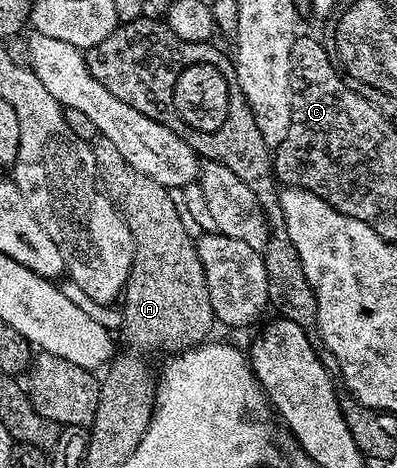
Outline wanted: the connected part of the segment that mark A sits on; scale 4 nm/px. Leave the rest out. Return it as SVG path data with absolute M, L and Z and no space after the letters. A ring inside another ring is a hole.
M97 137L91 147L101 187L126 220L130 236L134 236L136 255L128 285L124 287L124 311L120 314L125 344L136 350L167 352L193 350L204 345L209 341L212 325L216 326L218 321L211 306L210 288L197 243L188 235L189 223L177 199L176 202L172 199L173 191L150 180L150 176L142 176L138 168L130 168L126 156L110 140Z

